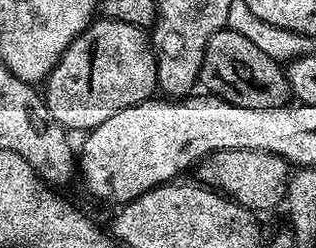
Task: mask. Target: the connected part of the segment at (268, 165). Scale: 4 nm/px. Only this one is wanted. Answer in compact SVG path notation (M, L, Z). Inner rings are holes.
M218 150L198 163L198 181L205 187L226 195L245 209L271 210L285 199L286 188L291 175L290 165L283 158L269 152L249 152L248 150Z

